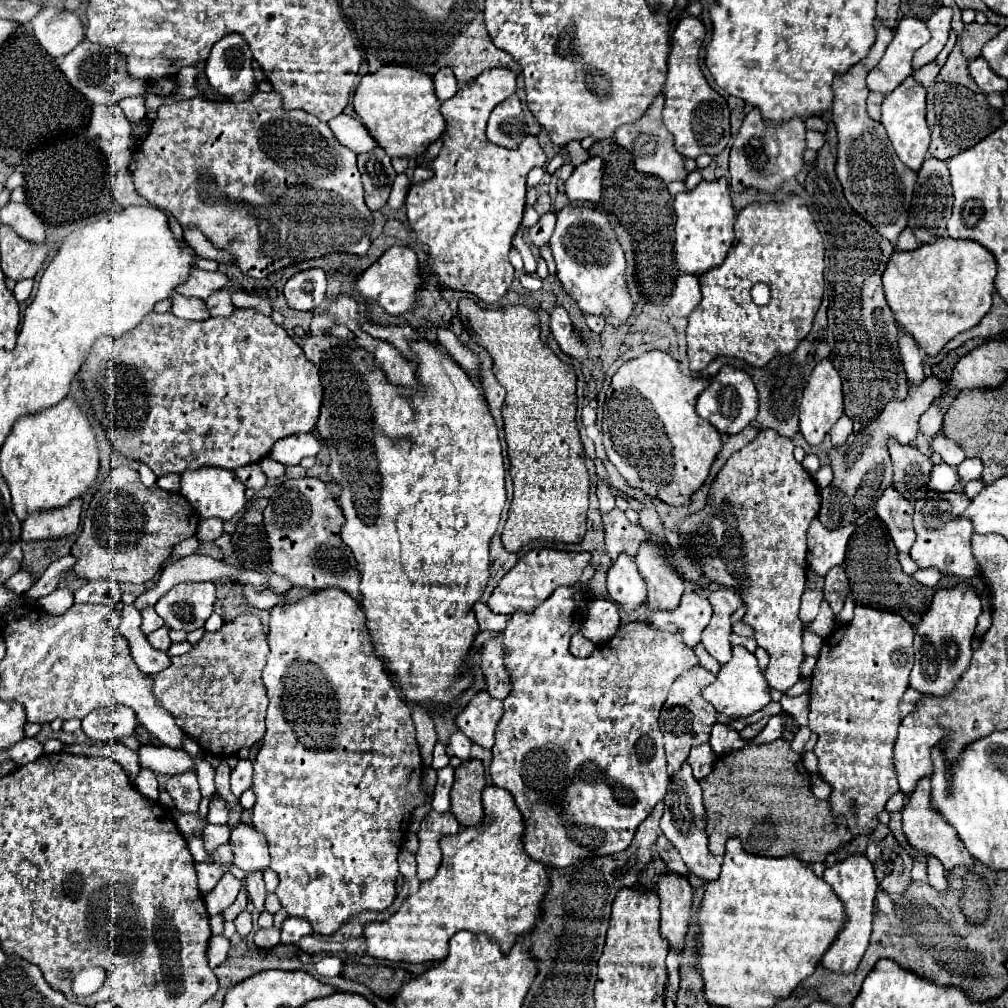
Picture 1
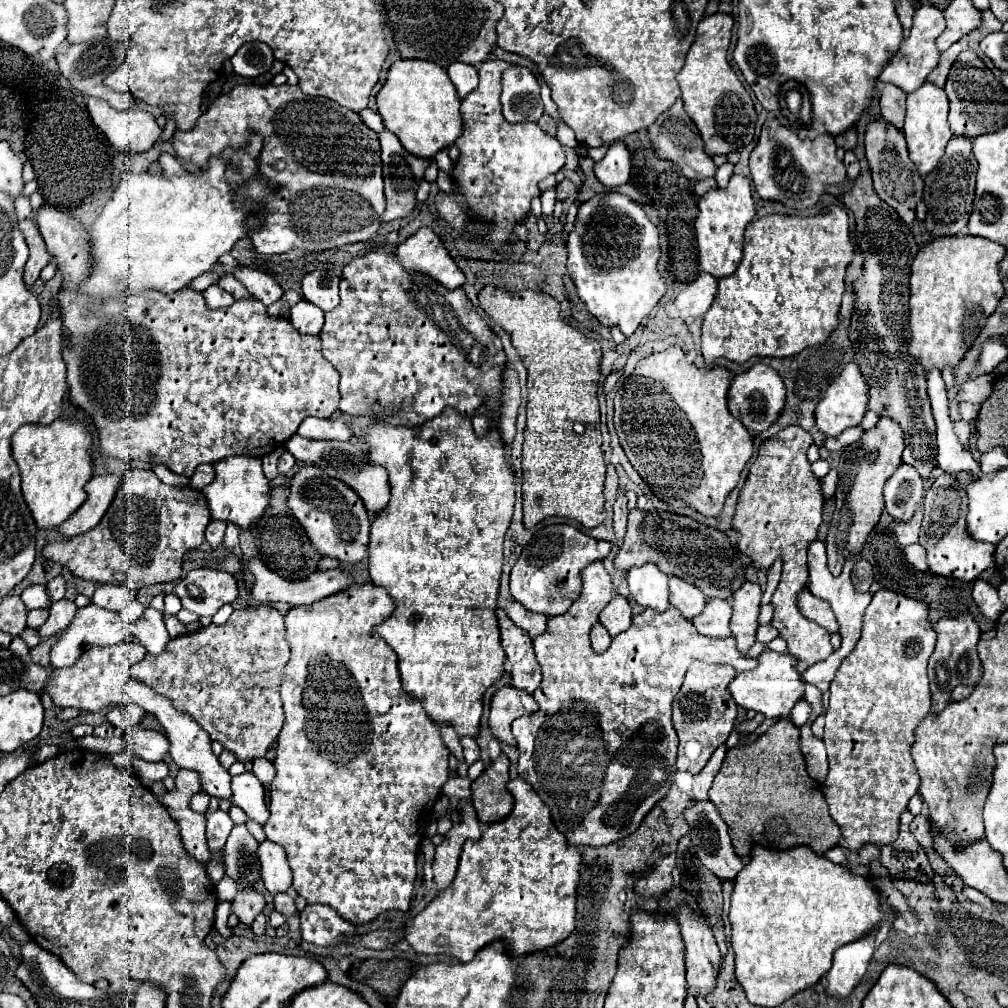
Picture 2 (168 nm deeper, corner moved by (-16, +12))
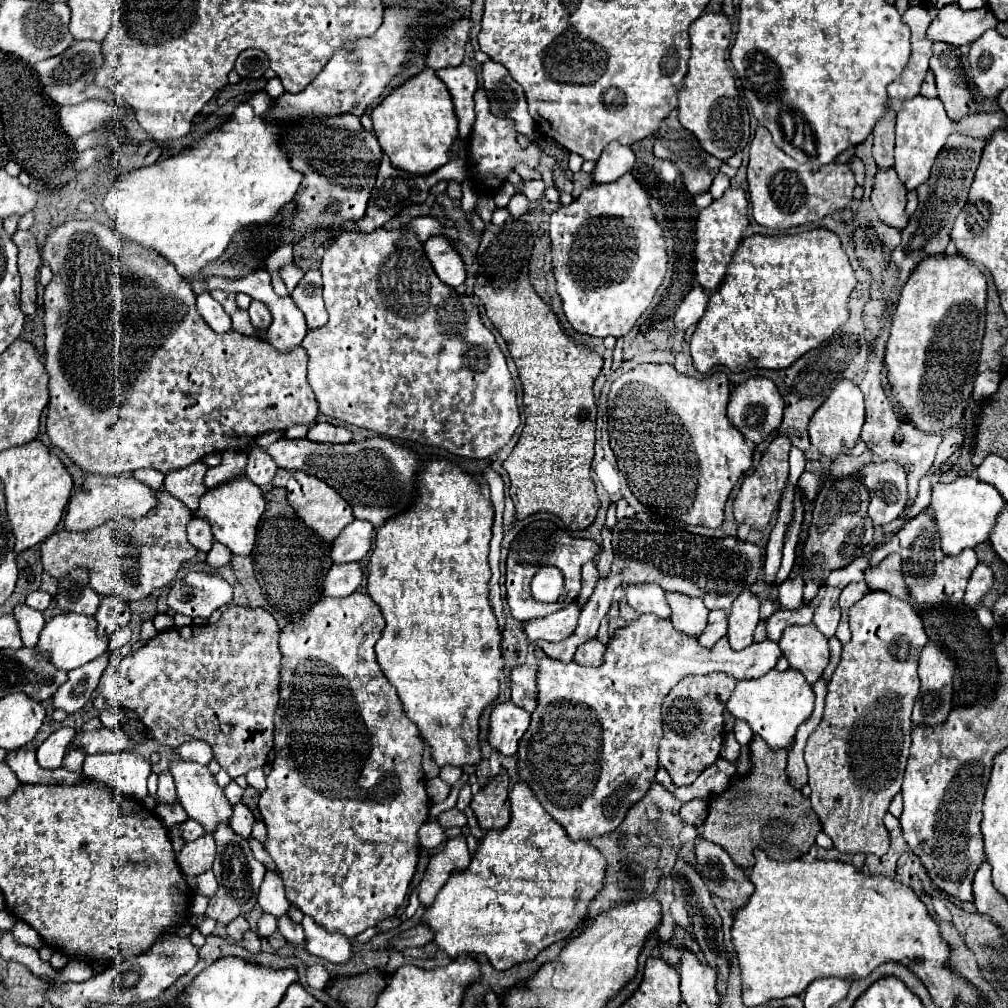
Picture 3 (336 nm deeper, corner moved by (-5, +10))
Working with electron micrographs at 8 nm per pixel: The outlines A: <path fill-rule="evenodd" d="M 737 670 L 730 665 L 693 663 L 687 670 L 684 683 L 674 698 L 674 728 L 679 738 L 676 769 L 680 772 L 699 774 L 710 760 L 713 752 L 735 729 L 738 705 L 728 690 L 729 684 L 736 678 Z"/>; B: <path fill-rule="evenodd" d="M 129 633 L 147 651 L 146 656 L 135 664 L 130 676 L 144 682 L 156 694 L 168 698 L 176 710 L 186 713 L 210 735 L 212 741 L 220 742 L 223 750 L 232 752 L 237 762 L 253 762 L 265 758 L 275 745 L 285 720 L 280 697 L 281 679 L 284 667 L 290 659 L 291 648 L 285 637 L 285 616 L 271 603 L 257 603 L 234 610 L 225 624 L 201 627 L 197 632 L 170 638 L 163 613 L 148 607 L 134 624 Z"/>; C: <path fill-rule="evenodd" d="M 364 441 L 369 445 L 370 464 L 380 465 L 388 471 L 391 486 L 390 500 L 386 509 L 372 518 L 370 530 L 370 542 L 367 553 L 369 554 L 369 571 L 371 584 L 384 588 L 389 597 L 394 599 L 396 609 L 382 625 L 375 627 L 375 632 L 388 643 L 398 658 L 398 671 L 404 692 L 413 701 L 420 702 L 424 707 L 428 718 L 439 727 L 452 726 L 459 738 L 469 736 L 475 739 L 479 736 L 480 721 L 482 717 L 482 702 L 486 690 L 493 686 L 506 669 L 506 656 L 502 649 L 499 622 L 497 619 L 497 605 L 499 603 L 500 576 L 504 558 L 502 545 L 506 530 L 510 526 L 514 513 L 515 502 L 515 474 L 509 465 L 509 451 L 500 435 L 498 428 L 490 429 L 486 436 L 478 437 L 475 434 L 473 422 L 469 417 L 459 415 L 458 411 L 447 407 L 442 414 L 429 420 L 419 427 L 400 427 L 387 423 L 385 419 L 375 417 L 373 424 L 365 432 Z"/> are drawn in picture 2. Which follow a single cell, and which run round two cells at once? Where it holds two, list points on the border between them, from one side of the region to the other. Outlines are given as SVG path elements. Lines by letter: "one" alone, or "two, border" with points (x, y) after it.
A: one
B: two, border (170, 638), (160, 652), (156, 654), (147, 653)
C: one

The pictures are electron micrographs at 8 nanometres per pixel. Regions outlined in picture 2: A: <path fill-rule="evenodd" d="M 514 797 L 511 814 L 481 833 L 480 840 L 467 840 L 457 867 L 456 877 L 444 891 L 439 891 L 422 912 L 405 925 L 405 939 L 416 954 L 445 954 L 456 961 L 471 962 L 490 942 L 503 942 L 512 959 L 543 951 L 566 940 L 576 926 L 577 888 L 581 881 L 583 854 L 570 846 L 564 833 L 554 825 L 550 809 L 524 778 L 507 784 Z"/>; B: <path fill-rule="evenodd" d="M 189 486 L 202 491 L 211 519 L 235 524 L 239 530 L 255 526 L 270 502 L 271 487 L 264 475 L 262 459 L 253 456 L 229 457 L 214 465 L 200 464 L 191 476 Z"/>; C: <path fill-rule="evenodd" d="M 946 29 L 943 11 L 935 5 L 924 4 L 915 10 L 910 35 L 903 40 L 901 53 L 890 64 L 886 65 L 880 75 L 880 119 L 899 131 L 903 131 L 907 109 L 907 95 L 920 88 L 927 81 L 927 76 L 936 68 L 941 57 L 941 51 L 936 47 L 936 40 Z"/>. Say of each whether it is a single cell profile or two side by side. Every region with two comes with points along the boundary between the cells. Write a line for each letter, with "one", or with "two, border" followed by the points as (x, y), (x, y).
A: one
B: two, border (214, 465), (213, 479), (202, 490)
C: two, border (880, 82), (892, 83), (899, 87), (906, 95)

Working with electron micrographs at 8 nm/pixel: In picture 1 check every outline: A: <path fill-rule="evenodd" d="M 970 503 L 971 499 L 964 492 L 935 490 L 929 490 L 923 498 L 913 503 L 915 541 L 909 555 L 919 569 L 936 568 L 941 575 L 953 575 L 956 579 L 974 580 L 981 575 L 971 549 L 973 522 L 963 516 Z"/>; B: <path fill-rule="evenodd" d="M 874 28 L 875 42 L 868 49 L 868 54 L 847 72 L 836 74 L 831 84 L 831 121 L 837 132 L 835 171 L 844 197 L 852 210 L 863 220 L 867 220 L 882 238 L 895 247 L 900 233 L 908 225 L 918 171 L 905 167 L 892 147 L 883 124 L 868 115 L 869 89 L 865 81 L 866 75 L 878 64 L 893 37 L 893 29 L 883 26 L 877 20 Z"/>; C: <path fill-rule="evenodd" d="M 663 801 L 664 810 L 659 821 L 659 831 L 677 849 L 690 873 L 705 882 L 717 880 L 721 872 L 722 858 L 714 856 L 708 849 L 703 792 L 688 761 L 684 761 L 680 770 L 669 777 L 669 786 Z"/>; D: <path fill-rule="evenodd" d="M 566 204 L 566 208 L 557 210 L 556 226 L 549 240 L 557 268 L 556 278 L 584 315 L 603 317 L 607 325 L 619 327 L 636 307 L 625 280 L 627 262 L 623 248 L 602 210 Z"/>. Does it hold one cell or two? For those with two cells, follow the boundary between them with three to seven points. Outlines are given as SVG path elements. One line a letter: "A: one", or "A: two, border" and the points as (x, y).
A: one
B: one
C: one
D: one

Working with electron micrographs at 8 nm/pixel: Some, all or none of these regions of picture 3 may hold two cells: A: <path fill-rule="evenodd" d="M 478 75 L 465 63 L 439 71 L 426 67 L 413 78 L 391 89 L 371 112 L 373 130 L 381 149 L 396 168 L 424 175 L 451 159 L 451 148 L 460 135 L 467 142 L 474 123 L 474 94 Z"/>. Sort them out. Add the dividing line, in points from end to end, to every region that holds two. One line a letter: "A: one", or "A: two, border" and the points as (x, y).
A: two, border (436, 71), (437, 77), (450, 94), (457, 120), (458, 135)

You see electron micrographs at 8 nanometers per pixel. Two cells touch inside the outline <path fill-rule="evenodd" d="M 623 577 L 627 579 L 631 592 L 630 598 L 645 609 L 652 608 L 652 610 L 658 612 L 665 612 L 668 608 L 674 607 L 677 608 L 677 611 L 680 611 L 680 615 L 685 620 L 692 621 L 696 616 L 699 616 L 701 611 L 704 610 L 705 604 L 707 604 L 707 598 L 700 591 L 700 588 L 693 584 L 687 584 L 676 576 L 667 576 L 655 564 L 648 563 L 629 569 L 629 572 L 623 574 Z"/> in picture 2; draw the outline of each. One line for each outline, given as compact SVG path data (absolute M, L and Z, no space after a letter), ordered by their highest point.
M643 564L629 569L623 574L627 579L631 599L645 609L652 608L665 612L671 607L669 601L669 576L661 572L655 564Z
M676 576L669 577L669 601L671 607L677 608L680 615L689 621L699 616L707 604L707 598L700 588Z

